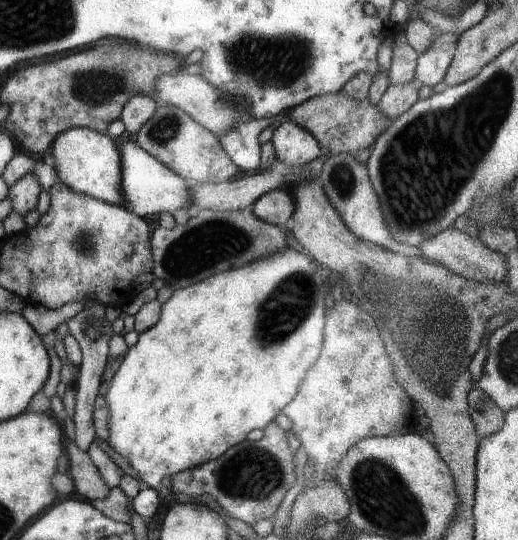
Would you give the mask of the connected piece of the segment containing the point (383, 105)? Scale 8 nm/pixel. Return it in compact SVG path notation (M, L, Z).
M416 78L409 83L390 85L377 103L378 108L390 120L402 116L419 100L418 90L421 86Z

